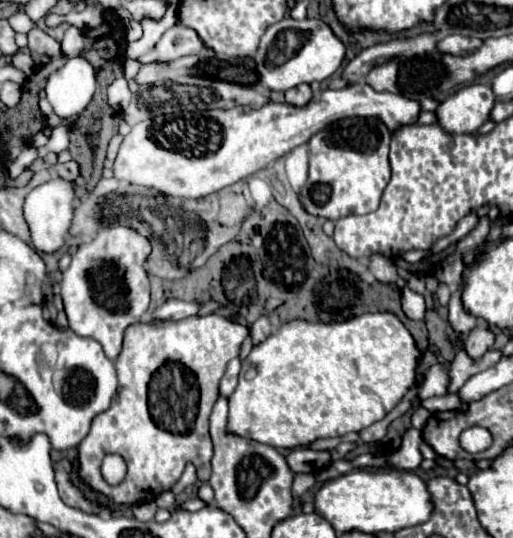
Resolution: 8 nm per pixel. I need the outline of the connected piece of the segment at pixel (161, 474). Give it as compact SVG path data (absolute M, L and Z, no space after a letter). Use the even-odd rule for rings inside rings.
M207 314L207 316L189 316L185 320L165 320L165 322L137 322L137 324L131 324L127 330L125 330L125 340L123 340L123 350L119 354L119 358L115 360L115 370L117 370L117 378L119 378L119 392L117 392L117 398L111 402L111 408L97 414L91 422L91 432L83 438L83 442L79 444L79 474L83 476L83 480L97 492L109 496L115 504L139 504L139 502L145 502L145 500L155 500L161 492L169 490L183 474L183 468L187 462L193 462L195 468L197 468L197 478L201 482L207 482L209 476L211 476L211 458L213 458L213 444L209 440L209 412L219 396L219 380L223 378L225 374L225 368L227 368L227 362L235 356L239 356L239 350L241 350L241 342L247 338L247 326L241 326L241 324L235 324L219 314ZM165 364L165 392L155 392L155 396L149 394L149 382L153 378L153 374ZM105 454L119 454L123 456L123 460L127 462L127 476L121 484L117 486L109 486L103 476L101 476L101 460Z

